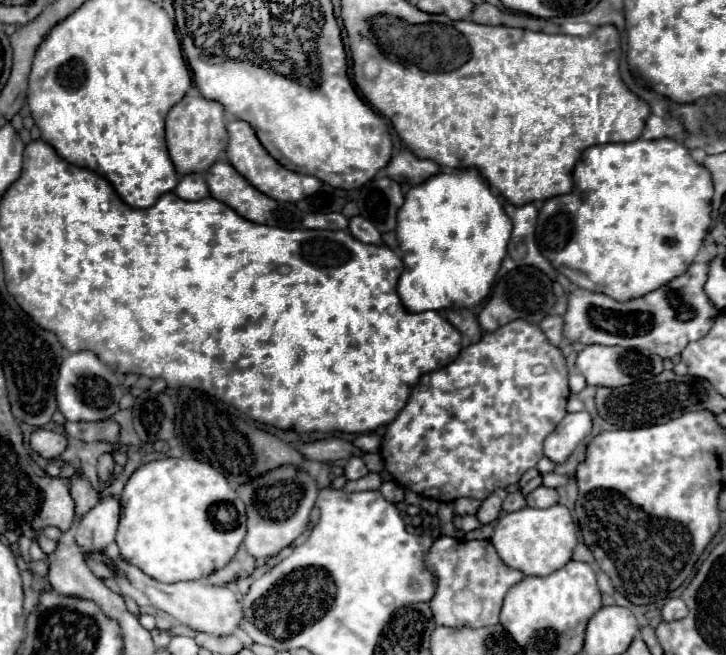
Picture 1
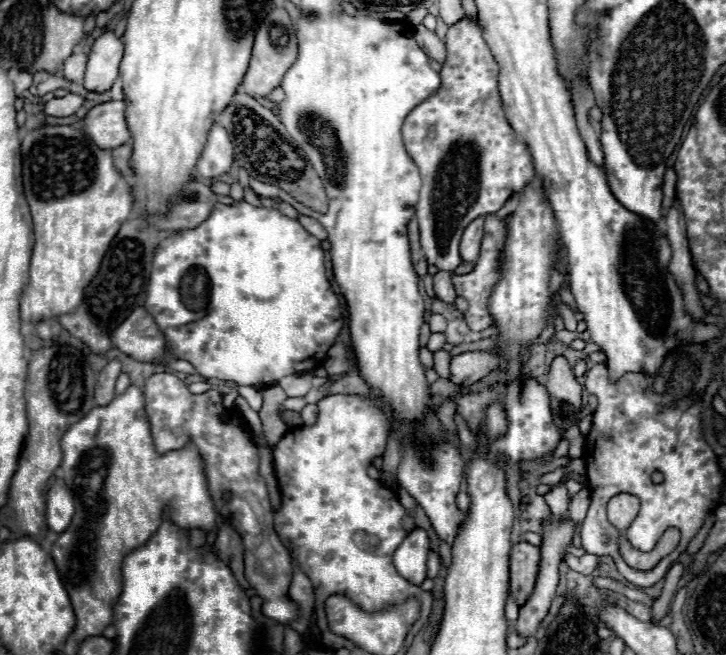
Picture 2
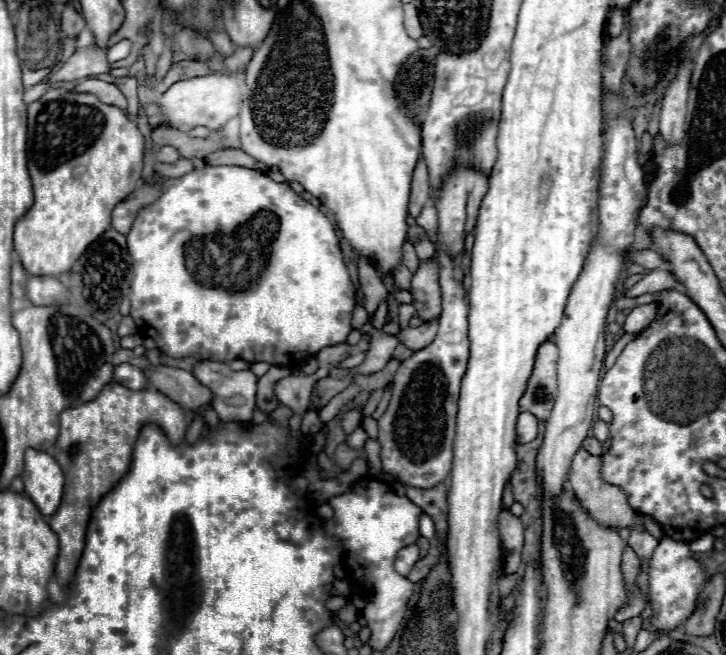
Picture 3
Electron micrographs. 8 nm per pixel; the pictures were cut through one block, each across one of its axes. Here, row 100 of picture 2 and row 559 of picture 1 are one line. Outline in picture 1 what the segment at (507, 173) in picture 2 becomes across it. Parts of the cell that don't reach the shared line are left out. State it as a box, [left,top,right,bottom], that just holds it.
[424,536,524,628]

